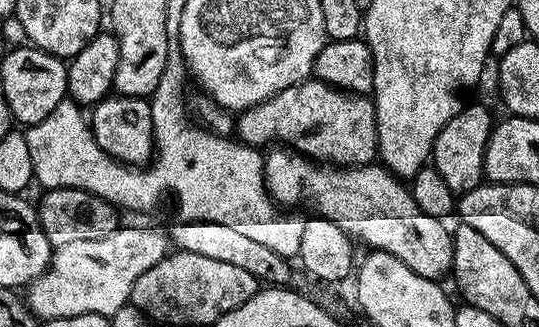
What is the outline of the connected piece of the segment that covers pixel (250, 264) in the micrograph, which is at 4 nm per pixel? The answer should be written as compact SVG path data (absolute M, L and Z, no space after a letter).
M176 221L171 230L168 229L167 236L170 243L178 250L193 254L206 255L207 258L218 259L219 262L228 262L233 266L242 267L249 274L258 280L264 280L273 286L289 286L294 282L293 270L289 266L290 261L267 246L260 245L259 242L252 241L251 238L244 236L232 229L231 226L220 225L213 222L193 222Z

